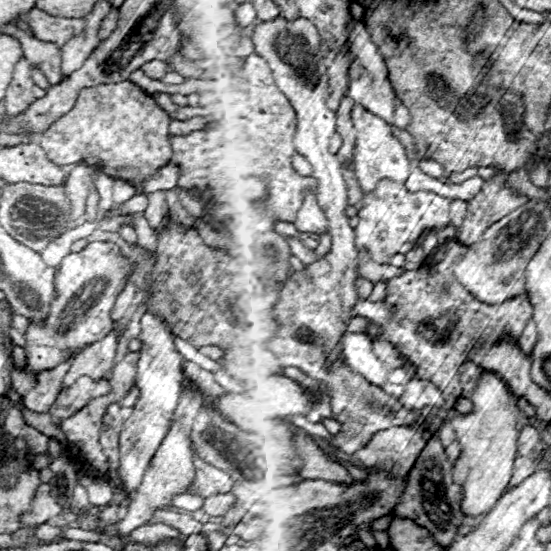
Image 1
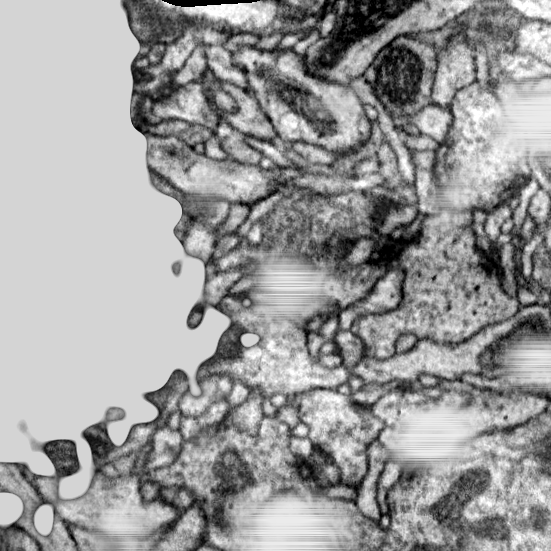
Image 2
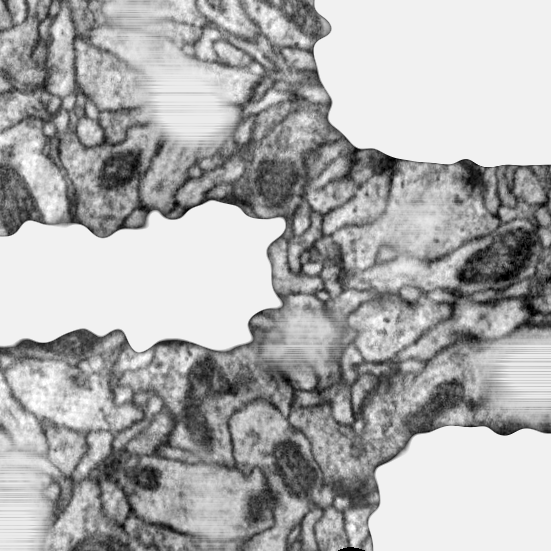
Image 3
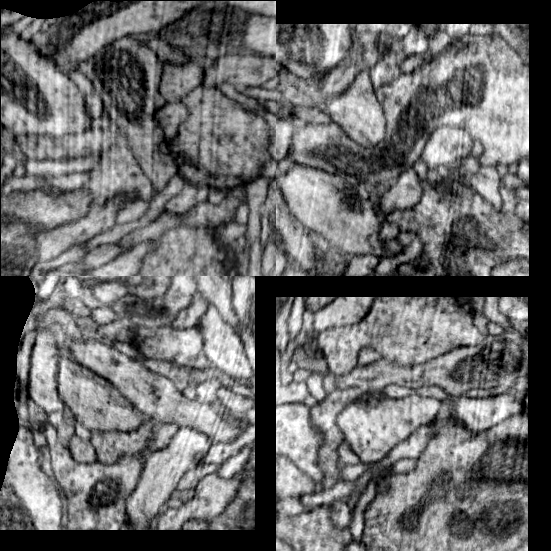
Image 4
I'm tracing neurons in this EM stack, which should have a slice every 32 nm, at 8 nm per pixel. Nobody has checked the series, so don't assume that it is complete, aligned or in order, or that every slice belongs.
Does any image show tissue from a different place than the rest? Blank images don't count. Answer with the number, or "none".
none

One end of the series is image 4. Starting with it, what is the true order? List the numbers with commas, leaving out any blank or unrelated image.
4, 3, 2, 1

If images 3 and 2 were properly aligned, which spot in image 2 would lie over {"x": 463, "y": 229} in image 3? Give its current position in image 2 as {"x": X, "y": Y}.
{"x": 482, "y": 315}

